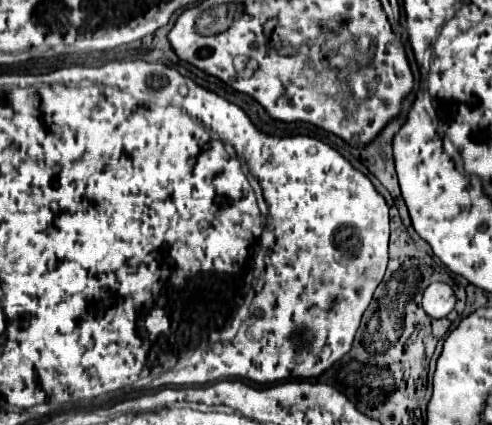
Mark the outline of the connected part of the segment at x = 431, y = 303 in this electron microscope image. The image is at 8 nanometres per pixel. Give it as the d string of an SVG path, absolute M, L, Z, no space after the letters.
M436 282L436 284L430 284L424 292L422 306L430 318L438 320L438 318L448 316L454 310L454 304L456 304L456 296L448 284Z

